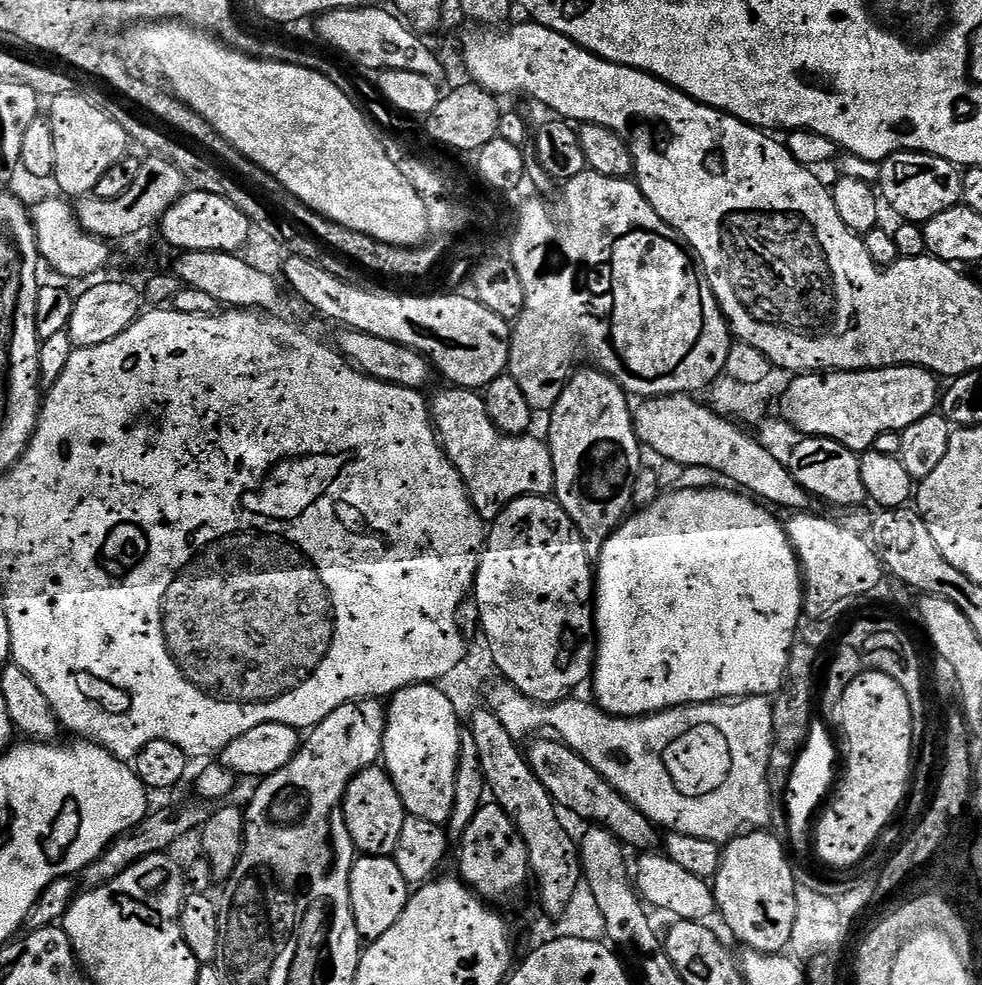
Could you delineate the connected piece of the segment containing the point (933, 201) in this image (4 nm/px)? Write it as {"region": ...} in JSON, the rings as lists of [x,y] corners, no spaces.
{"region":[[[894,152],[880,164],[879,195],[904,222],[923,226],[930,218],[957,207],[964,199],[963,185],[964,178],[957,165],[925,152]]]}

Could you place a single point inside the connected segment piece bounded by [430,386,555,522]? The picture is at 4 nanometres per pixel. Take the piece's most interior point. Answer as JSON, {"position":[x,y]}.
{"position":[497,468]}

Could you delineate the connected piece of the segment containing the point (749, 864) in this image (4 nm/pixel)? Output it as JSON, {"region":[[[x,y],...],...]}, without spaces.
{"region":[[[748,830],[743,834],[737,834],[732,837],[731,840],[727,841],[723,845],[722,855],[720,857],[720,869],[718,874],[714,877],[714,891],[716,893],[716,911],[718,913],[719,919],[724,919],[724,924],[741,940],[745,945],[743,946],[747,951],[750,952],[761,952],[767,956],[774,956],[783,953],[785,949],[789,947],[791,942],[791,934],[794,931],[794,920],[798,914],[798,906],[796,905],[796,889],[798,887],[798,880],[796,876],[792,873],[792,864],[788,861],[788,856],[784,853],[785,841],[779,840],[776,836],[771,836],[768,830]]]}

